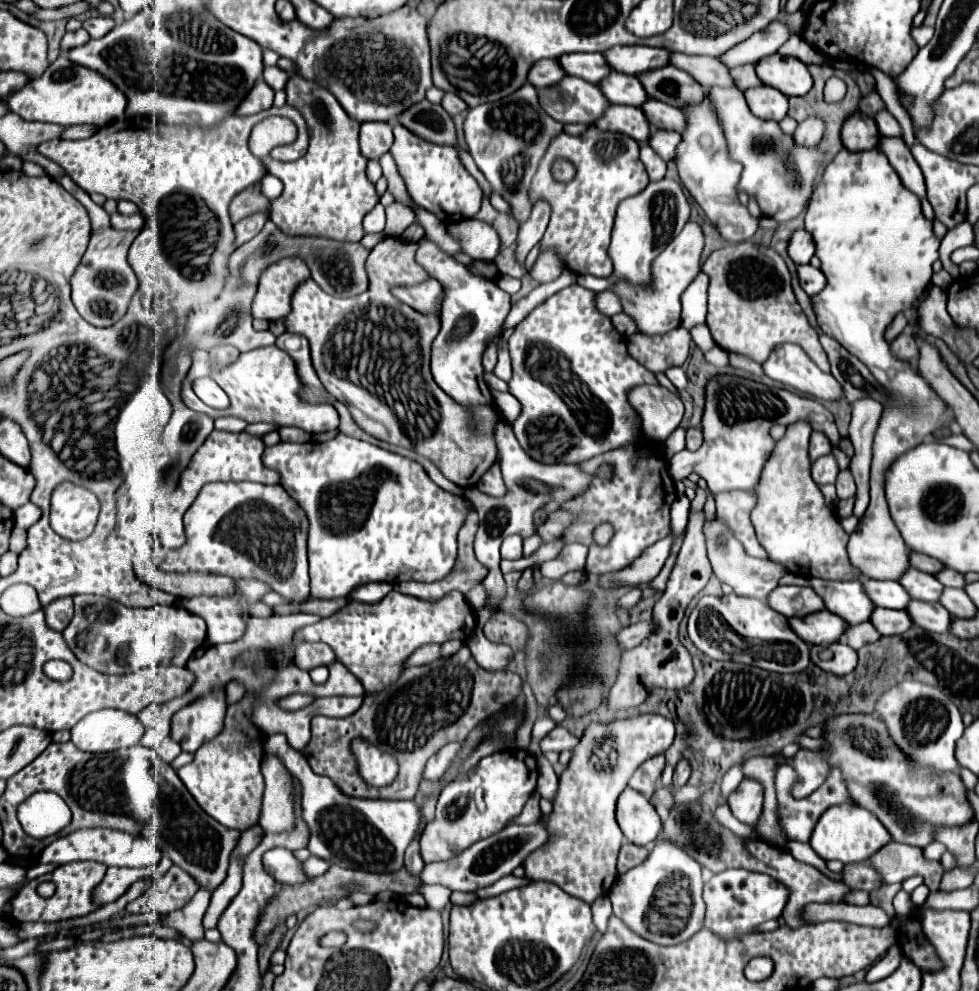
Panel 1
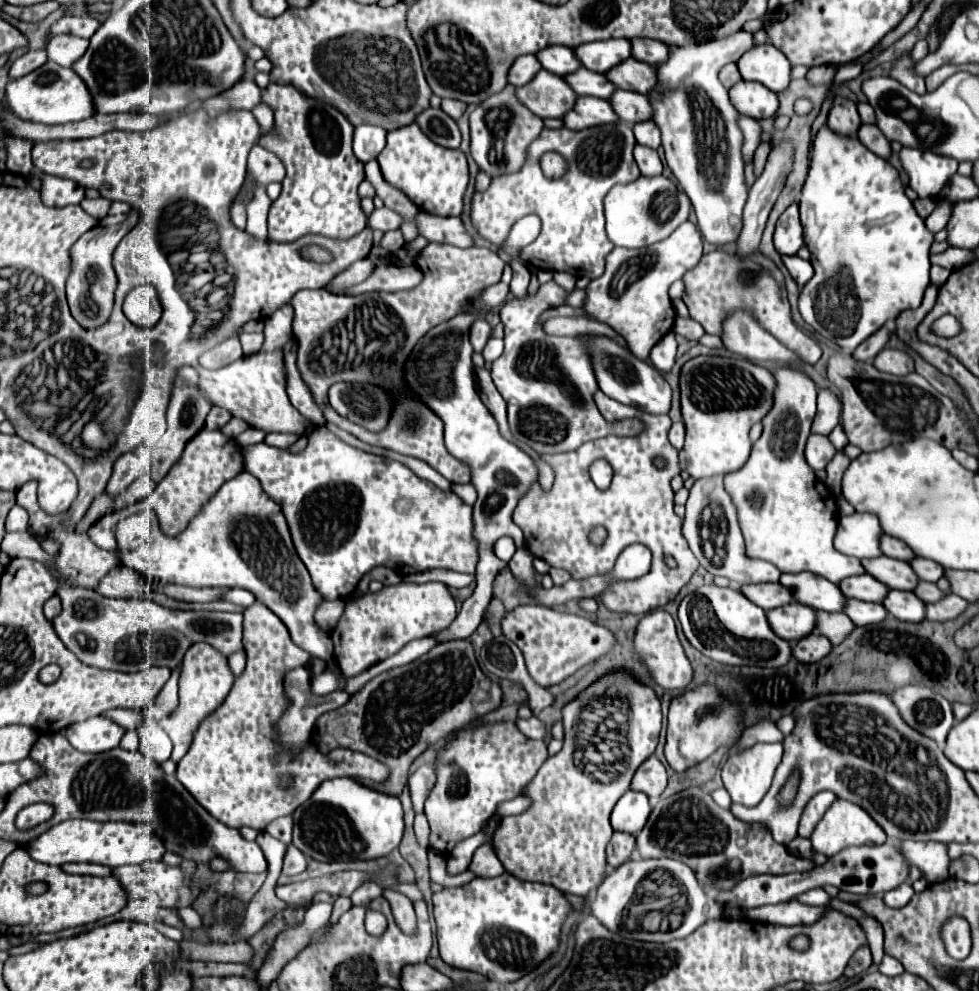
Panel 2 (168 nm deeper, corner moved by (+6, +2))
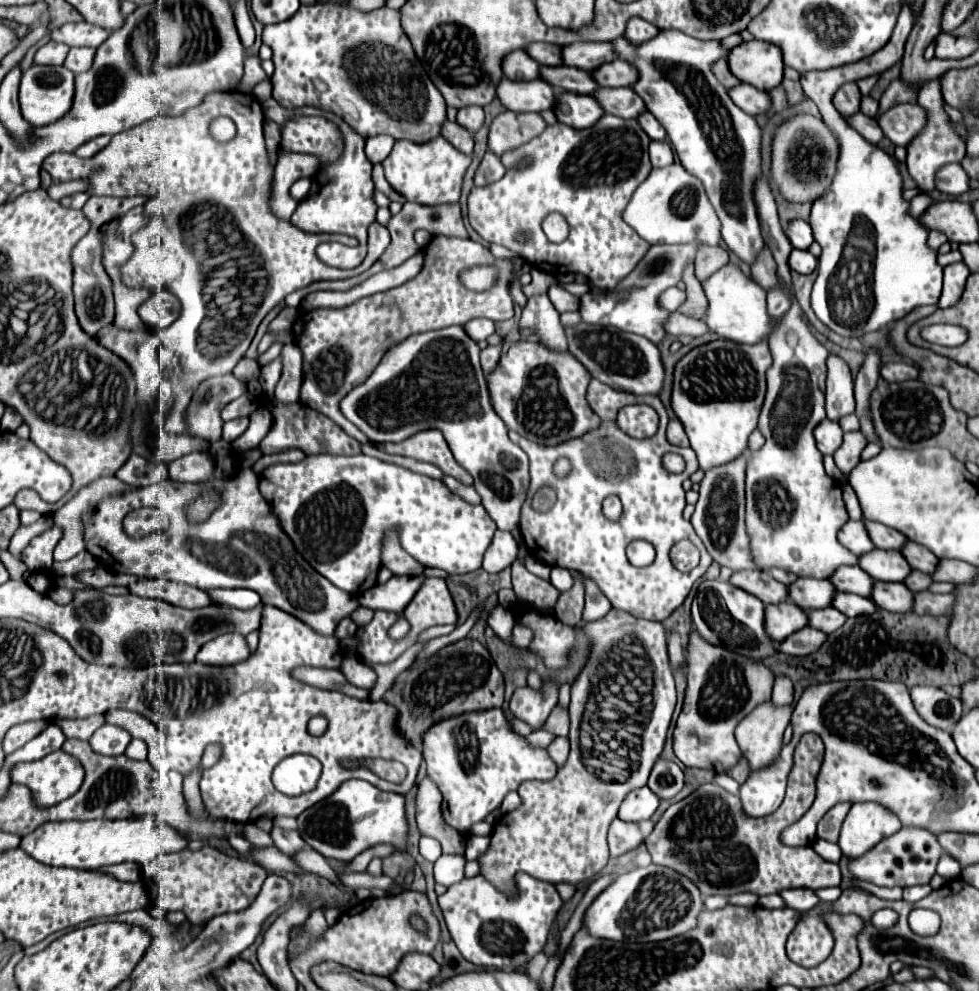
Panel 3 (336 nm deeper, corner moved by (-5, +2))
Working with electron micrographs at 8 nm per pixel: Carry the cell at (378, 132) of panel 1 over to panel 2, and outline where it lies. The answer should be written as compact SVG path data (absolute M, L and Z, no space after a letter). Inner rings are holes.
M362 124L354 130L354 156L360 162L376 158L386 146L386 130L380 126Z

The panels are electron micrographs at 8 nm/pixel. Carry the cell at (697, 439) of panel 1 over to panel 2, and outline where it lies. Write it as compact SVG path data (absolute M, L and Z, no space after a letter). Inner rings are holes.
M676 422L676 424L672 424L670 434L668 434L668 440L670 440L670 444L672 444L676 450L682 450L682 446L684 446L684 436L686 436L684 422Z

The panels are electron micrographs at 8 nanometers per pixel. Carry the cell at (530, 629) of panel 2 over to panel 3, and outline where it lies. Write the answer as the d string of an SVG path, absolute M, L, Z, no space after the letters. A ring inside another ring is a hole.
M525 612L521 622L535 632L529 650L543 658L549 672L557 672L559 668L567 666L567 654L575 644L575 630L571 626L555 620L553 614L541 616L537 612Z

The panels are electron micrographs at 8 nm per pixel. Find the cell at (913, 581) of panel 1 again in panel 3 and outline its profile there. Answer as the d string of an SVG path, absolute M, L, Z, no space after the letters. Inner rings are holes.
M875 548L875 552L859 556L859 566L873 580L883 580L883 582L901 582L911 572L901 552L885 552L879 548Z

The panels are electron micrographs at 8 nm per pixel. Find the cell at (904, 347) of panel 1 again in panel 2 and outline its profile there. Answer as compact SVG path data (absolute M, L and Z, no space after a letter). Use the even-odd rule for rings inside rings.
M884 348L876 358L874 358L874 366L880 372L886 374L896 374L896 376L904 376L914 372L914 360L908 352L904 350L896 350L896 348Z

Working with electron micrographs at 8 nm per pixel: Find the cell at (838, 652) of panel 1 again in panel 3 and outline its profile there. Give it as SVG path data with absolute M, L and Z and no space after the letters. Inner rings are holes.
M805 626L793 632L793 636L787 636L783 642L779 642L777 648L781 648L781 652L791 656L807 656L813 654L823 642L825 642L825 634L821 630Z

